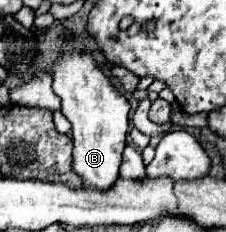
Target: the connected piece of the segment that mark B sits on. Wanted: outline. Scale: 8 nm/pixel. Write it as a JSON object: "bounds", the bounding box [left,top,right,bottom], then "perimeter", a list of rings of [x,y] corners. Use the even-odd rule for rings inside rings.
{"bounds":[52,45,128,189],"perimeter":[[[66,45],[52,67],[52,89],[60,97],[62,115],[72,123],[74,171],[82,177],[84,187],[110,189],[118,179],[122,151],[128,133],[128,99],[110,83],[96,65],[94,57],[80,45]]]}

